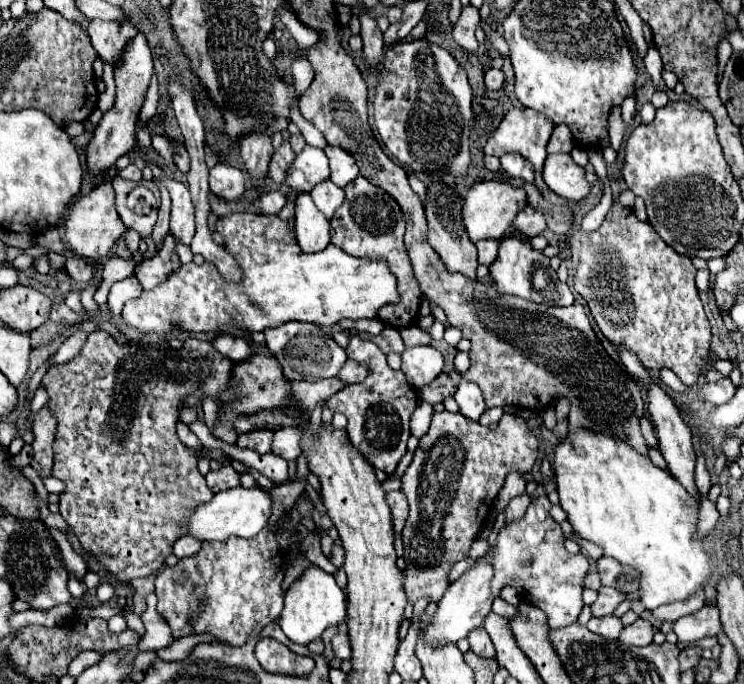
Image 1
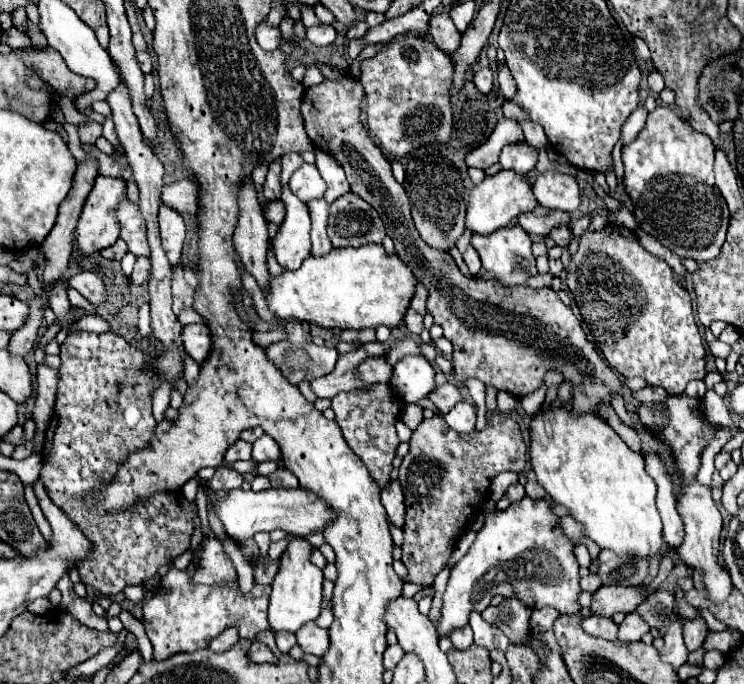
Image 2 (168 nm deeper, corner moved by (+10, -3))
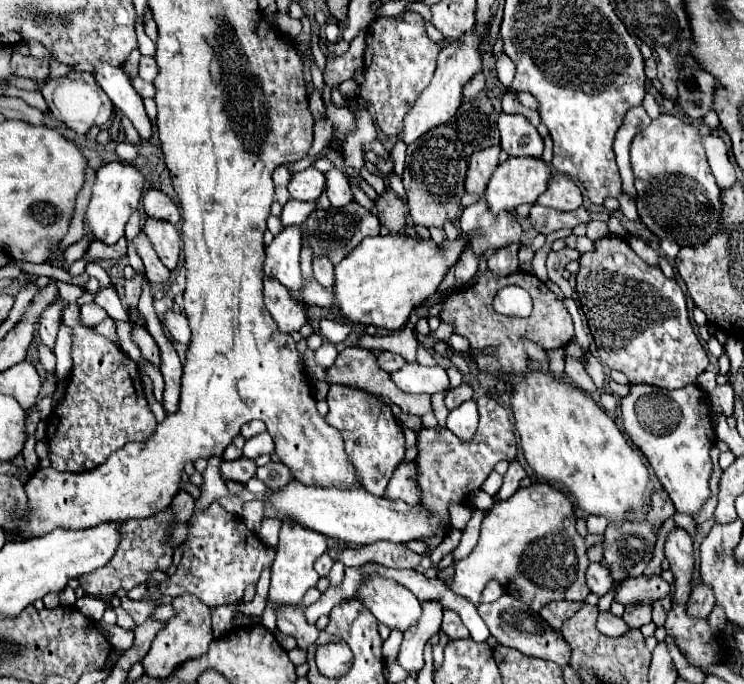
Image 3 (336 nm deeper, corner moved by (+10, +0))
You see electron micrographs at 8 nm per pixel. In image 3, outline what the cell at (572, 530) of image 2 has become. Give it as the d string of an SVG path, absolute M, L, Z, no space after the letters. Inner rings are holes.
M586 517L586 527L588 527L588 533L594 533L594 535L602 535L606 531L606 519L604 517Z

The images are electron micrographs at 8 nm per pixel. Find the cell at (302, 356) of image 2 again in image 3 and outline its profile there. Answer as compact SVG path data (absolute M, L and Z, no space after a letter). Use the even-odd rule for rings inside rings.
M324 341L324 343L322 343L322 347L320 347L318 351L314 351L316 365L318 365L318 367L322 367L322 369L332 367L332 365L334 365L334 361L336 361L336 355L338 355L338 351L336 351L336 347L334 347L330 341Z

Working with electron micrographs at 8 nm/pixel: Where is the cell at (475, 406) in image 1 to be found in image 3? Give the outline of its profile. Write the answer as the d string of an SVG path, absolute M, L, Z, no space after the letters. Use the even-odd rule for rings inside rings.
M466 401L460 407L456 407L454 411L450 411L448 415L448 423L446 427L462 441L472 439L472 435L476 433L478 427L478 405L476 401Z

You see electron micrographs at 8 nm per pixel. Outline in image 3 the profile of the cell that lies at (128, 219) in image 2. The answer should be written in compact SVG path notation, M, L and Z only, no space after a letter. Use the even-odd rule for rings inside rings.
M138 233L136 239L134 239L134 247L144 263L144 269L146 269L146 277L148 281L152 283L166 283L170 279L170 269L160 261L160 257L156 255L152 243L148 241L148 235L146 233Z

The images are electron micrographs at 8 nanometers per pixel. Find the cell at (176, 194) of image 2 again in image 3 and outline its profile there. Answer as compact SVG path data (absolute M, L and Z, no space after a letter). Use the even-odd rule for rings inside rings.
M148 189L144 195L144 209L148 217L156 217L156 219L164 219L170 223L178 223L180 221L180 209L178 205L160 189Z

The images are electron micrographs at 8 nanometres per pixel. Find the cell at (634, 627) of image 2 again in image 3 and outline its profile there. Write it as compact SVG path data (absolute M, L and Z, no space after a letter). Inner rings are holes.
M626 605L626 611L624 611L622 619L626 621L628 629L640 629L642 625L652 621L650 613L652 613L650 605Z

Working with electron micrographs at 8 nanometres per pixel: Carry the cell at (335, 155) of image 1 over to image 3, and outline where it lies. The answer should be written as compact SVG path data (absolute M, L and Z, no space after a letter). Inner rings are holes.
M332 167L326 173L326 193L328 193L328 199L334 207L344 207L344 205L348 205L348 201L352 201L350 183L344 177L344 173L336 167Z

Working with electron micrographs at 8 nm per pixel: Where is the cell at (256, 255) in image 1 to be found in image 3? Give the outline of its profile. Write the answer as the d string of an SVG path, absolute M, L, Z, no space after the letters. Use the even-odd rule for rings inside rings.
M460 231L454 243L444 241L444 251L434 241L418 241L404 237L366 237L354 247L336 267L332 289L322 289L316 277L306 277L302 285L302 301L306 307L332 309L336 317L354 325L376 325L386 331L400 331L412 309L430 297L440 285L450 265L460 257L464 245L464 233Z

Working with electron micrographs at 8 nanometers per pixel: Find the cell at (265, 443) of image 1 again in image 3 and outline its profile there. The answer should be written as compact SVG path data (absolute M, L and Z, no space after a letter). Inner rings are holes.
M238 435L238 437L236 437L236 439L226 447L226 451L224 451L222 459L224 459L224 461L240 459L240 457L242 457L242 447L244 447L244 443L246 443L246 439L244 439L242 435Z

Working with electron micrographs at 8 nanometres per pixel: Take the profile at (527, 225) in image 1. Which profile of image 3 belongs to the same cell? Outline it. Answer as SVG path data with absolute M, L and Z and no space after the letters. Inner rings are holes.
M532 205L530 209L530 223L532 227L538 231L538 233L552 233L552 231L558 231L558 229L572 229L576 227L578 223L588 223L590 221L590 215L584 207L578 207L576 211L556 211L556 209L548 209L548 207L542 207L542 205Z

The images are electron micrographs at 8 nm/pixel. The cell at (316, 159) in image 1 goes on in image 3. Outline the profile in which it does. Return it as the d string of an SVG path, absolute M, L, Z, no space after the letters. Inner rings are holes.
M308 167L306 171L300 171L296 175L292 175L290 183L288 183L288 191L294 199L300 199L300 201L316 201L322 191L324 191L324 175L314 169L314 167Z

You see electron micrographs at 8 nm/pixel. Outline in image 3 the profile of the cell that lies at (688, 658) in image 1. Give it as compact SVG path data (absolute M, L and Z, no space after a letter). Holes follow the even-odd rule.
M698 583L688 599L688 617L692 619L706 619L710 615L710 611L714 609L714 593L712 589L704 587L702 583Z

